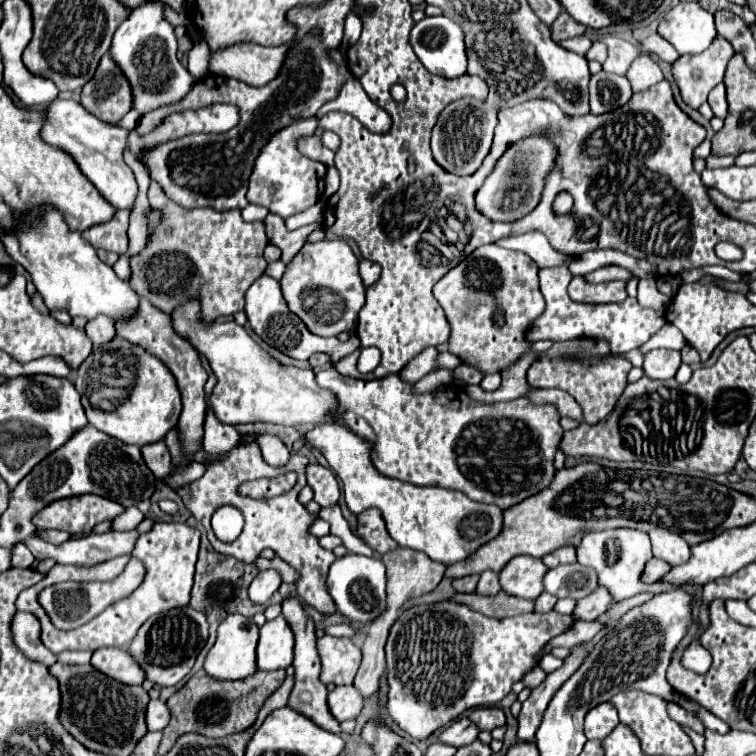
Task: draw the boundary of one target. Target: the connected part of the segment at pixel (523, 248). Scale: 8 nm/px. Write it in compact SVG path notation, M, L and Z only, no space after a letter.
M536 232L522 234L522 236L510 236L510 238L498 240L496 244L528 254L536 262L539 269L570 266L570 262L572 262L572 258L568 258L566 254L560 254L558 250L553 249L544 234L536 234Z

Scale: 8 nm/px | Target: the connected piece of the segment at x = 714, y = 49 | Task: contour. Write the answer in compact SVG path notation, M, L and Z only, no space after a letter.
M720 36L702 54L680 56L672 66L672 74L684 102L688 102L692 108L706 102L708 92L722 82L726 64L732 56L734 48Z

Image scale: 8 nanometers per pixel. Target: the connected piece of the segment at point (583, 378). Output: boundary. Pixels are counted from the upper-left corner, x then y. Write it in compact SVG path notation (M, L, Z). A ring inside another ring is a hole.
M596 358L596 360L538 360L528 368L526 380L530 386L540 388L560 388L574 396L574 400L582 406L584 422L596 424L602 422L614 408L616 400L626 388L626 376L632 364L624 358Z

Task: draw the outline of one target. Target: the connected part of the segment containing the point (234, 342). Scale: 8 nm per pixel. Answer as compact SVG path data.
M192 300L186 306L180 306L172 314L174 328L180 330L180 336L186 336L198 352L202 352L212 372L218 378L208 404L214 416L224 424L246 424L246 422L272 422L282 426L298 424L318 424L328 420L336 408L336 398L328 390L320 390L314 382L314 372L282 366L268 352L264 352L248 332L236 322L224 324L204 324L200 322L200 306Z

